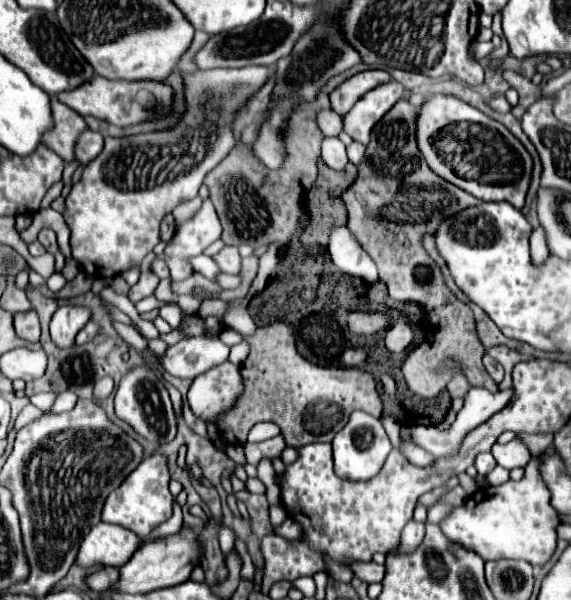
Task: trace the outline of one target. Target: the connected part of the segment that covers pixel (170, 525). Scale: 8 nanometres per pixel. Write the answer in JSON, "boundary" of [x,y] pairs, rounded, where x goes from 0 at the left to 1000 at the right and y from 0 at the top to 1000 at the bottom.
{"boundary":[[[306,840],[303,847],[303,863],[299,867],[289,867],[285,873],[278,873],[278,880],[271,880],[271,887],[264,887],[264,893],[257,893],[261,900],[268,897],[278,897],[278,893],[296,893],[296,890],[310,890],[313,880],[317,880],[317,870],[320,870],[320,860],[317,860],[317,843]]]}

